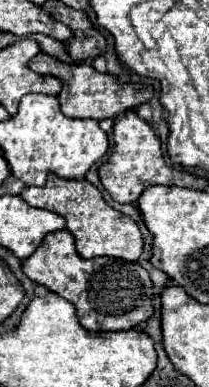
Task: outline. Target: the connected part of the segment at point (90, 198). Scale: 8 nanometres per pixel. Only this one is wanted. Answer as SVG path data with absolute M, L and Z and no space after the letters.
M48 175L44 187L26 187L20 197L30 207L40 207L54 211L66 219L66 229L74 235L74 245L80 257L92 259L92 257L116 257L124 261L136 261L142 253L144 239L138 229L138 225L120 211L112 209L104 199L102 193L88 183L86 179L60 179L56 175Z

